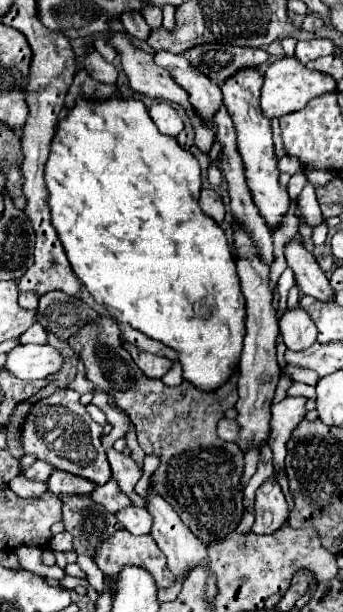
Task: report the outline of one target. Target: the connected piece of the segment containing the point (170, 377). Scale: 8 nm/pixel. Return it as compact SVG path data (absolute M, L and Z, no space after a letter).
M173 362L173 368L171 368L171 372L167 372L163 378L161 378L165 384L171 384L171 386L175 386L175 384L181 384L181 380L183 380L183 374L181 374L181 366L179 366L179 362Z

